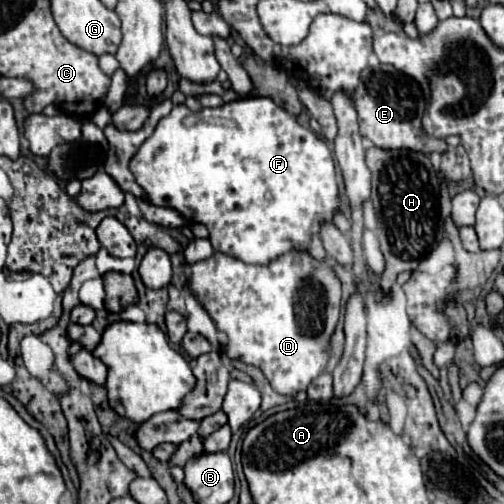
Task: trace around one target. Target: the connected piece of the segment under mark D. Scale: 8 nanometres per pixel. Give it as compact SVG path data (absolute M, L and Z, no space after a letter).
M215 252L209 260L191 266L189 288L197 302L209 312L217 328L229 336L229 344L223 348L225 354L257 366L277 394L295 396L325 370L329 338L337 326L341 306L341 284L327 262L317 262L307 252L287 252L267 266L247 266L241 260Z

